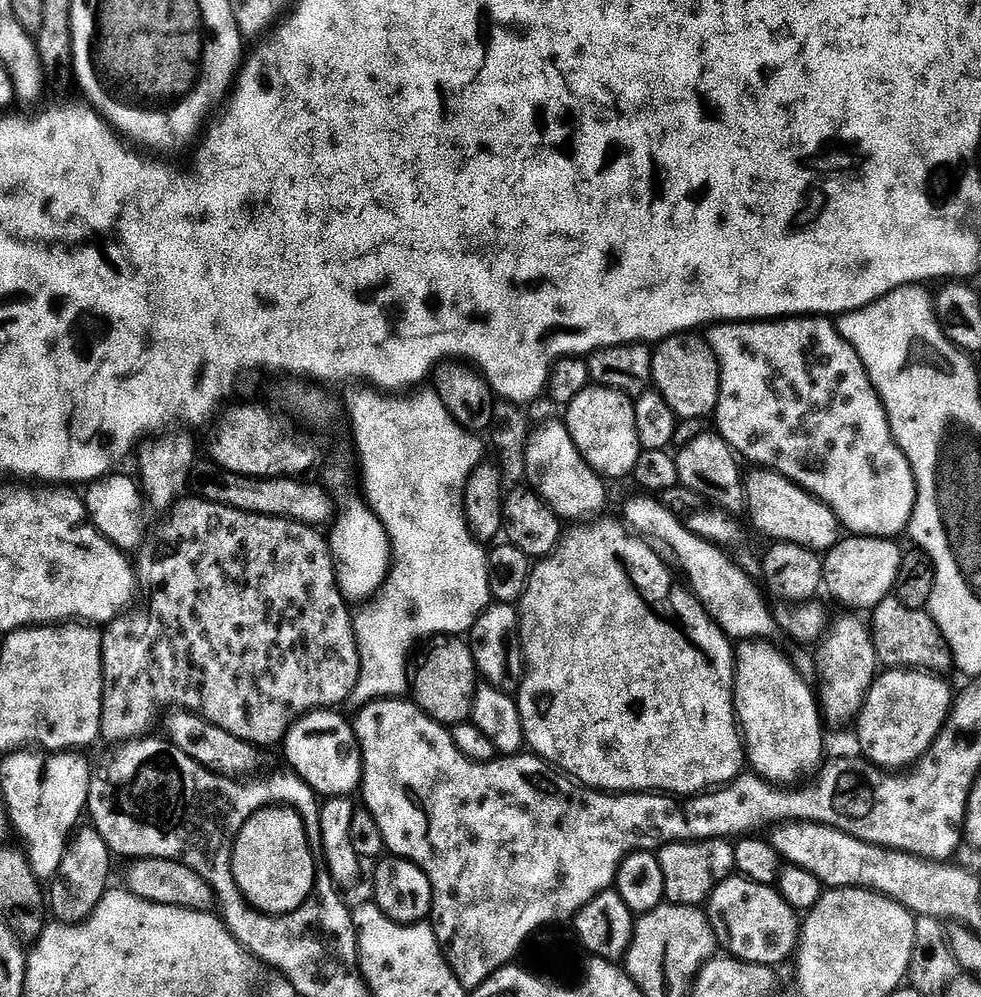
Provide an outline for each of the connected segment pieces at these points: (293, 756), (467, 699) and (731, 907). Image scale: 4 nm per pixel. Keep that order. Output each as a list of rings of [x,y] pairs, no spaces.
[[[333,709],[308,712],[292,726],[282,742],[291,771],[318,795],[329,799],[353,795],[352,792],[361,787],[364,777],[363,756],[355,727],[338,713]]]
[[[441,634],[431,637],[419,649],[419,652],[420,657],[417,660],[415,657],[414,675],[410,680],[411,695],[416,695],[413,696],[414,703],[431,720],[436,720],[445,726],[465,723],[472,715],[472,707],[475,704],[475,696],[478,689],[476,663],[467,639]]]
[[[733,874],[722,881],[708,899],[706,918],[712,923],[717,941],[728,940],[733,957],[748,964],[777,966],[797,951],[800,942],[801,917],[771,884],[759,884]]]

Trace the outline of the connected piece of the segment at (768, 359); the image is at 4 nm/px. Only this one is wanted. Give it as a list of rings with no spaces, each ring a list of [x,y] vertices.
[[[781,318],[779,320],[754,320],[751,322],[717,322],[707,329],[706,341],[709,347],[712,348],[714,355],[717,358],[717,362],[720,364],[720,403],[717,405],[714,411],[714,419],[716,418],[716,425],[714,425],[715,431],[723,440],[732,447],[733,452],[739,454],[745,461],[753,460],[753,465],[770,468],[774,472],[780,472],[788,480],[793,480],[796,484],[799,484],[801,488],[804,488],[811,496],[816,497],[817,500],[822,501],[826,506],[830,506],[830,510],[834,510],[834,514],[840,520],[841,529],[847,530],[849,533],[857,536],[879,536],[881,538],[896,538],[899,537],[899,532],[903,533],[908,527],[910,518],[912,517],[912,511],[916,505],[916,479],[912,473],[912,467],[910,462],[906,458],[906,454],[900,449],[895,438],[892,437],[892,431],[890,430],[890,422],[888,421],[888,415],[886,410],[882,406],[880,401],[880,395],[876,393],[876,387],[870,382],[870,378],[866,374],[866,370],[862,366],[862,358],[858,358],[855,347],[851,343],[848,344],[843,340],[841,329],[837,327],[831,319],[828,318],[796,318],[789,322],[787,319]]]

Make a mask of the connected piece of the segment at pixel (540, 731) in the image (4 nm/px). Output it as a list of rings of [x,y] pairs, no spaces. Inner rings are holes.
[[[592,518],[569,527],[572,529],[561,535],[556,549],[549,556],[535,561],[518,605],[525,674],[515,699],[527,747],[541,760],[547,760],[585,788],[609,794],[671,794],[676,798],[692,798],[732,783],[746,768],[746,749],[736,718],[733,641],[712,621],[692,591],[683,583],[680,585],[672,581],[671,570],[664,565],[663,558],[651,548],[653,545],[647,539],[633,534],[619,519],[598,519],[602,518]]]

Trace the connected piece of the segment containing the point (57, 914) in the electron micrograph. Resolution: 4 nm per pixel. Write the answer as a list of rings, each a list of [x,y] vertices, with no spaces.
[[[93,826],[81,827],[69,841],[62,864],[51,881],[48,890],[48,906],[53,919],[62,924],[85,922],[98,906],[110,887],[110,860],[112,853],[99,832]]]

